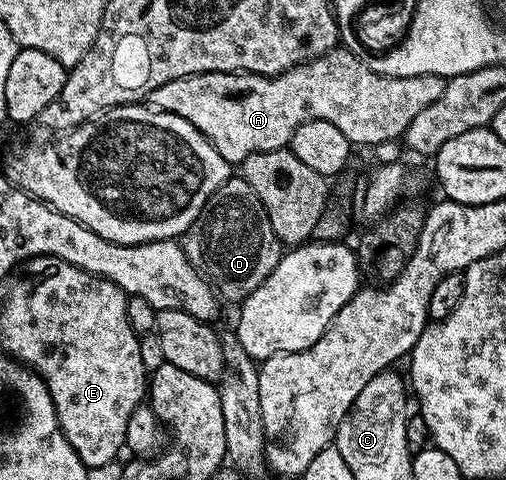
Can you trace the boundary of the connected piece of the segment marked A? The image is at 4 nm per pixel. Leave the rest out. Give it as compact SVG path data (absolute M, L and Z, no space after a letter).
M335 48L324 56L273 76L208 72L184 76L180 80L168 80L168 84L160 84L160 88L151 92L148 102L156 110L188 120L188 124L195 126L214 145L216 152L224 156L226 162L240 164L256 152L289 147L296 128L300 128L300 124L308 120L328 120L328 124L336 124L336 128L340 128L340 132L344 132L344 136L348 136L348 140L355 147L378 146L381 142L392 141L393 138L401 139L408 124L416 120L416 115L424 112L428 104L440 100L440 92L444 92L445 87L446 79L435 74L417 74L411 78L393 78L377 74L350 50Z

